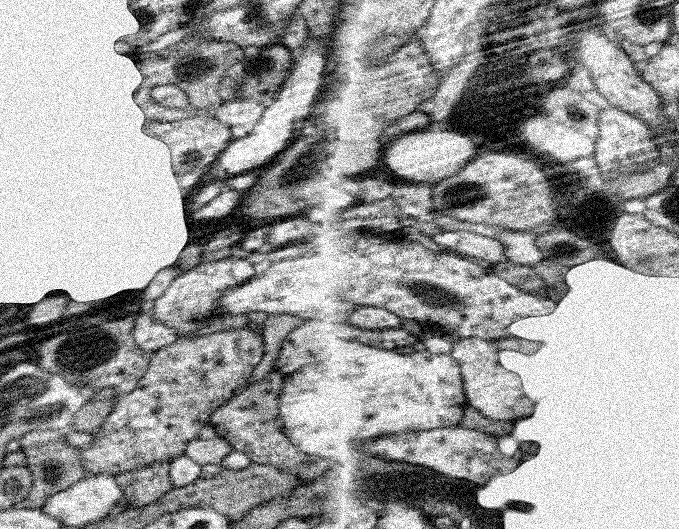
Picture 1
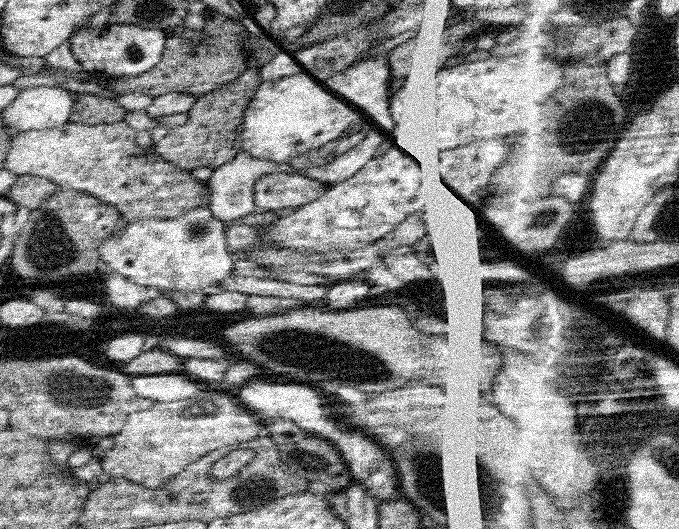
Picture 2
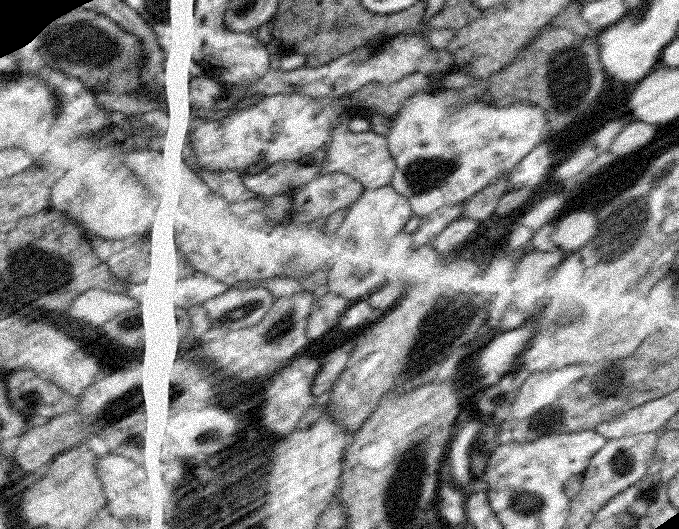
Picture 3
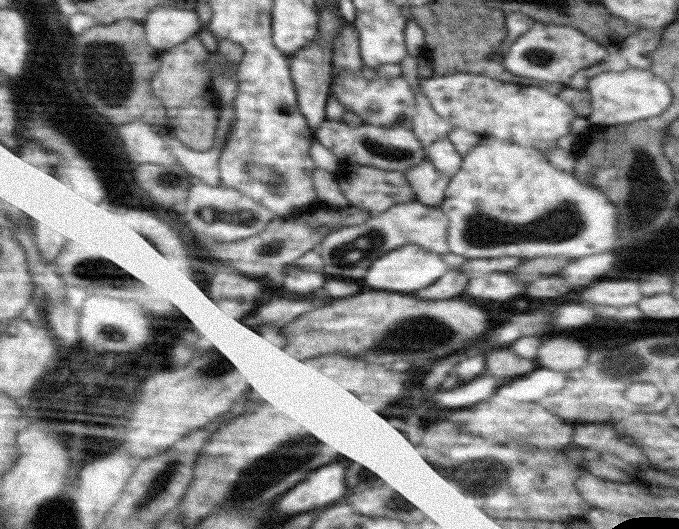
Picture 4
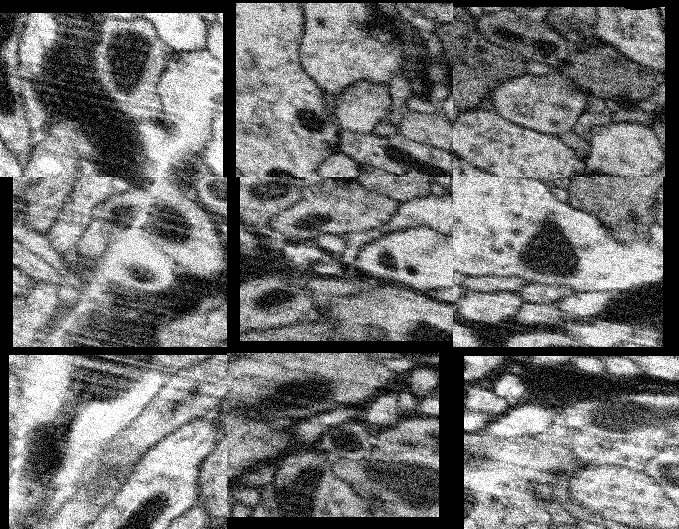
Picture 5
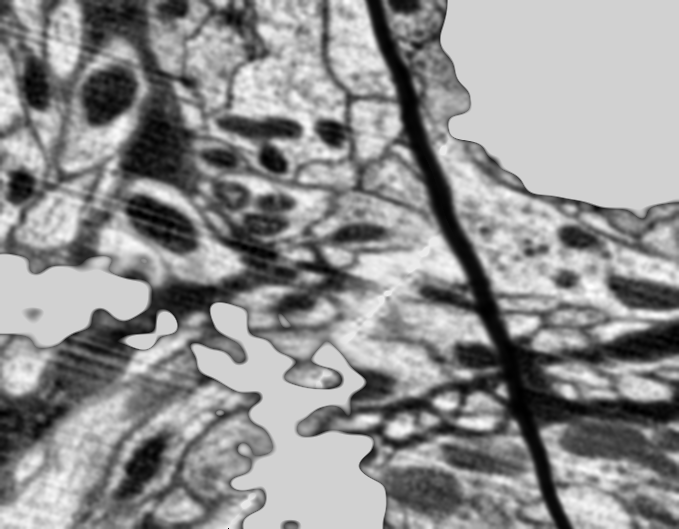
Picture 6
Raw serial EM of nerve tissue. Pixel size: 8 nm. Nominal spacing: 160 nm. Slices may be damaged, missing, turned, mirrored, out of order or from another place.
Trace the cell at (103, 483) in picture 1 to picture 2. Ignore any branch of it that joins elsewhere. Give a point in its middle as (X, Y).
(46, 107)

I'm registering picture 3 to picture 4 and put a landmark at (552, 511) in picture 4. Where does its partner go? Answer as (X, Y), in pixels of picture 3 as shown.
(676, 375)

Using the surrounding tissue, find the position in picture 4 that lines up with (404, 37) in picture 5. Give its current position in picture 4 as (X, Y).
(370, 17)

